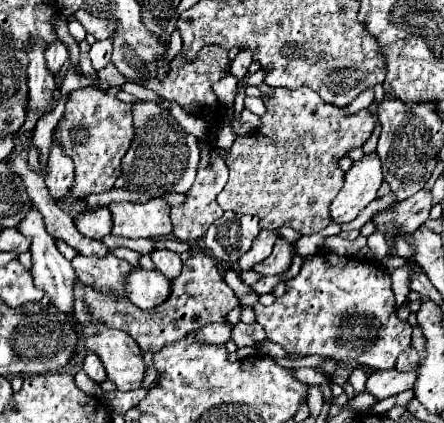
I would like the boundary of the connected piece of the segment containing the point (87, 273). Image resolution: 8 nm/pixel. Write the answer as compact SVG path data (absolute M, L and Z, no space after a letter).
M108 253L104 257L78 255L72 261L72 267L76 271L76 277L84 285L92 285L100 293L110 293L116 297L128 297L128 291L124 289L124 281L126 281L128 273L132 271L130 269L132 265L128 261L118 259L112 253Z

